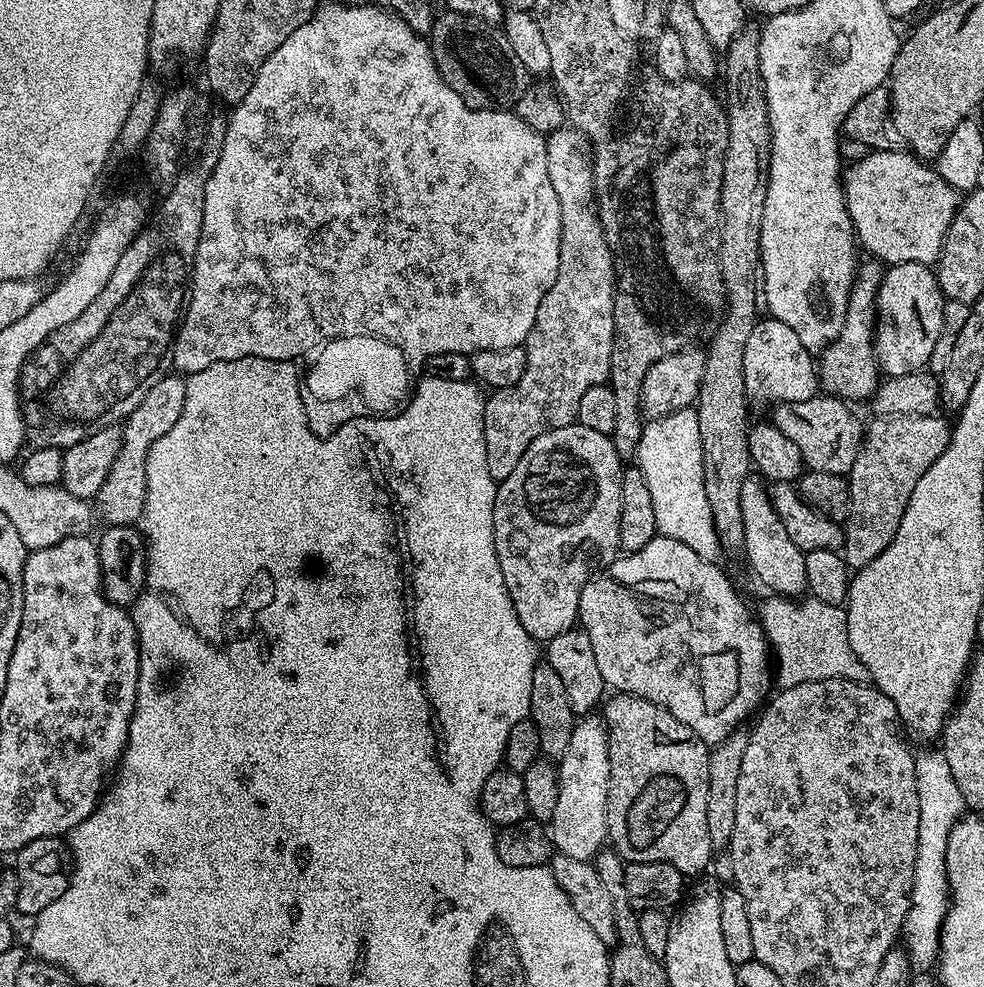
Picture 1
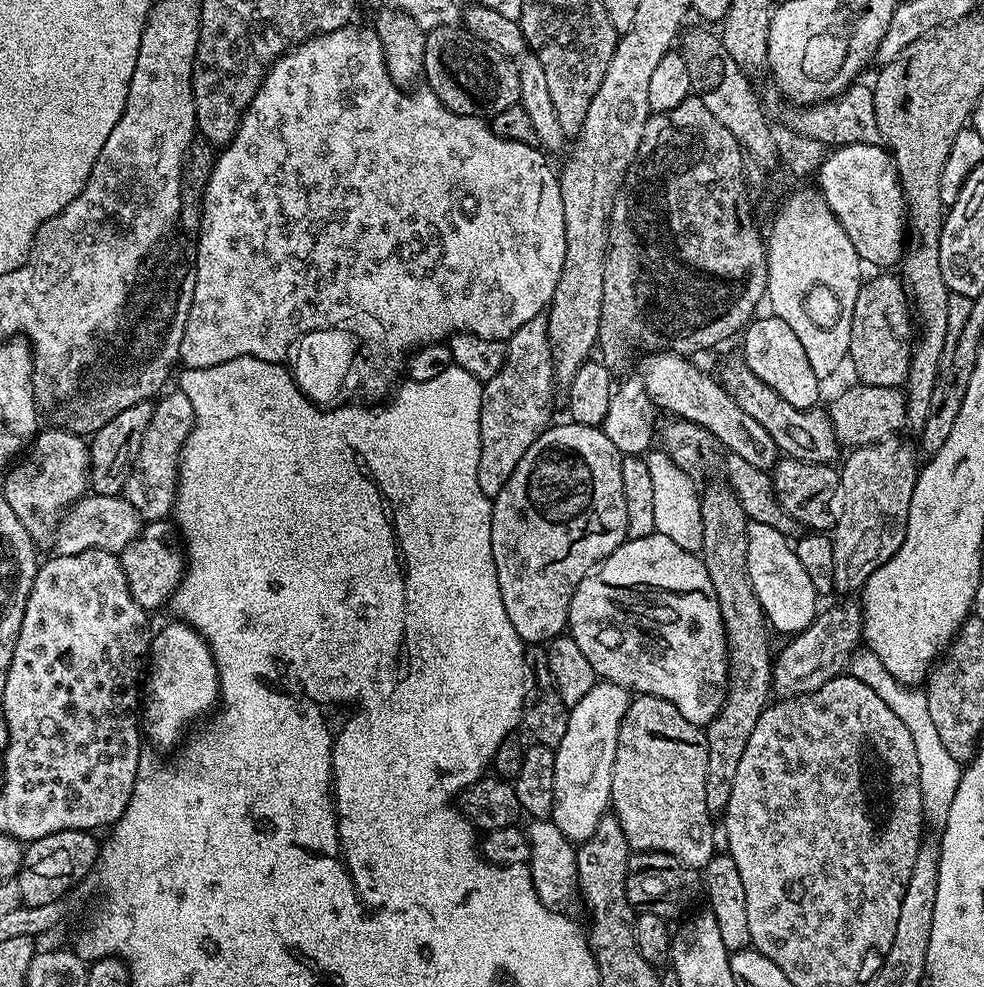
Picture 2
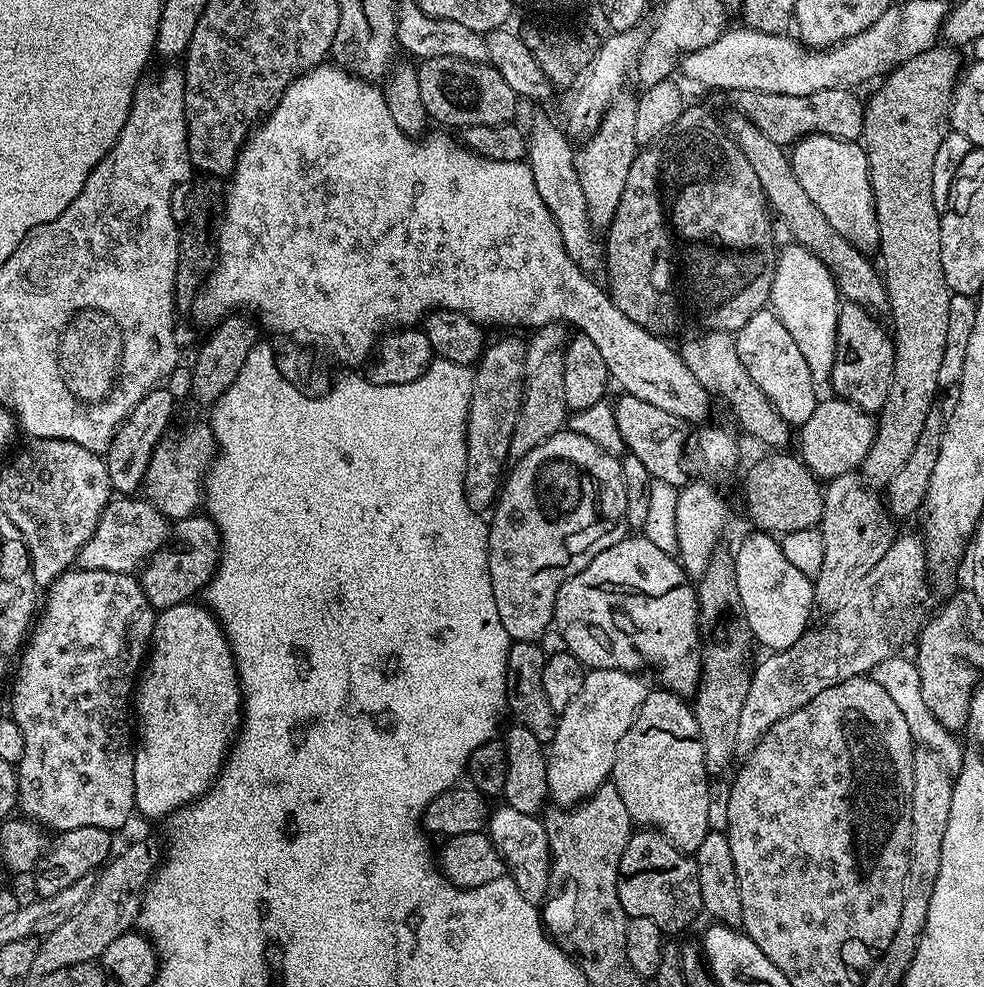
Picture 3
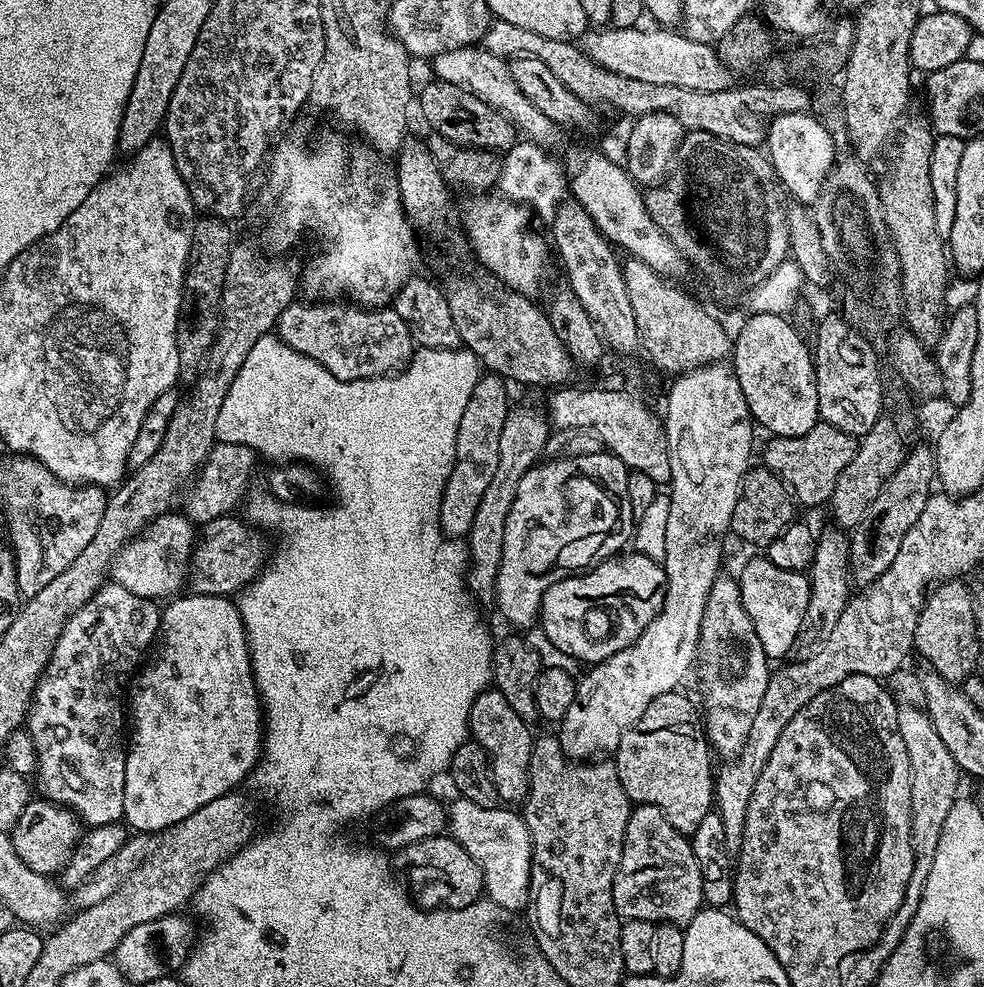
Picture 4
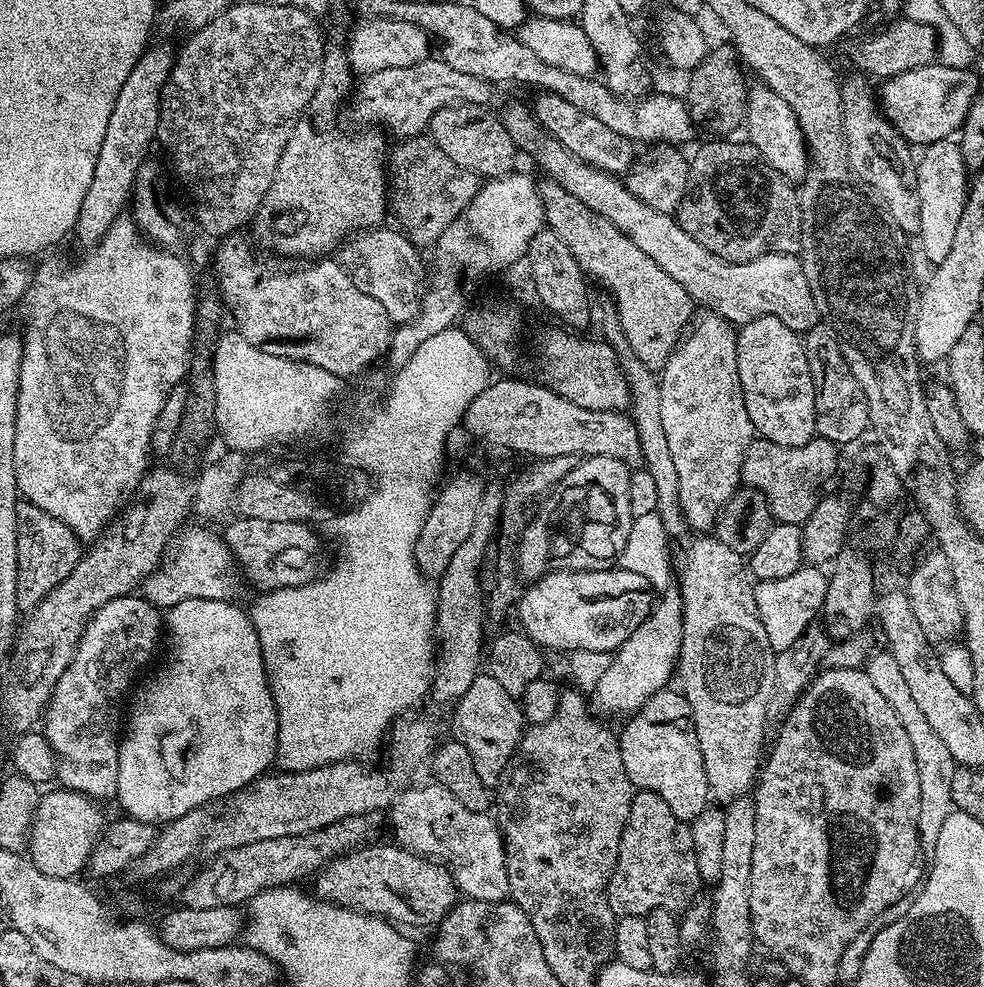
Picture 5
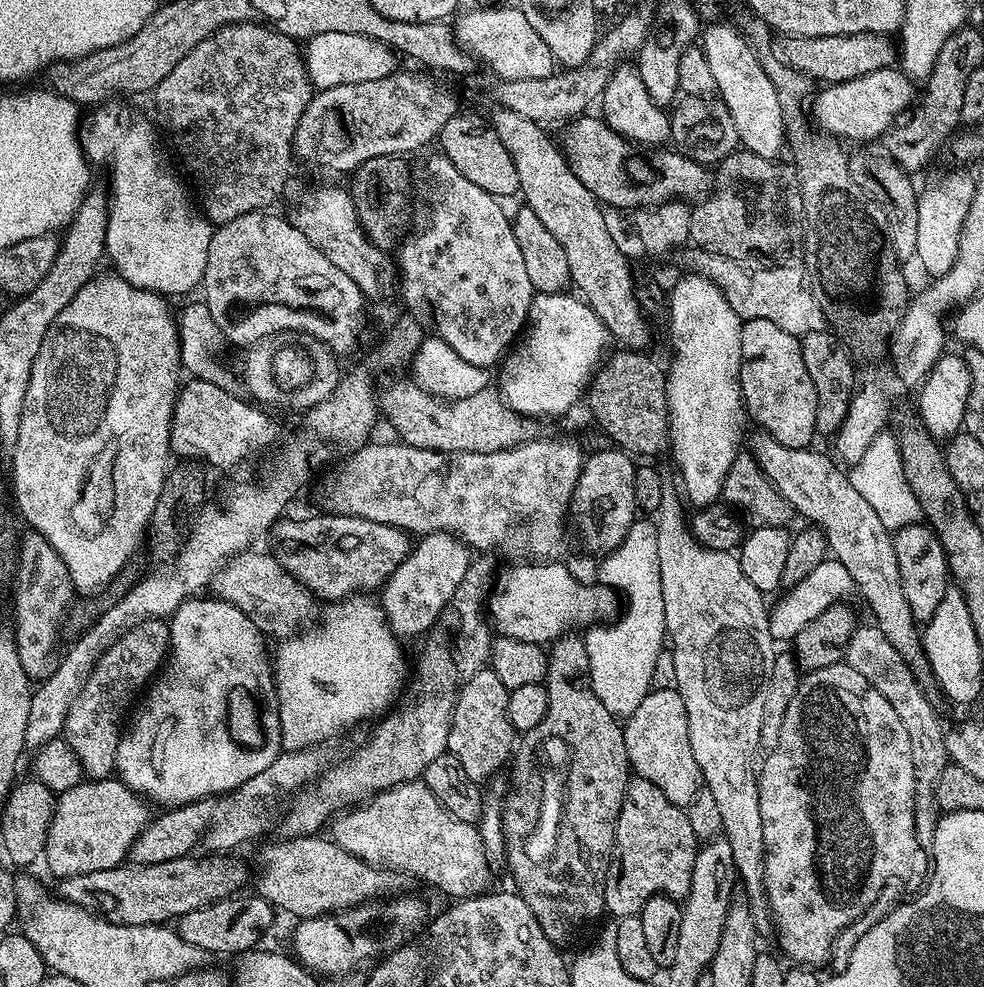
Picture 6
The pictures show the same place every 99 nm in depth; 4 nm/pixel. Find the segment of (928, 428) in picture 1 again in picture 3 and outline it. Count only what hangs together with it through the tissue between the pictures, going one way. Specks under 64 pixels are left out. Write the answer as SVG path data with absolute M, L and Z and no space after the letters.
M856 474L829 480L824 488L824 509L818 525L822 534L822 570L818 570L812 586L812 603L824 614L842 610L842 606L852 601L858 582L878 566L882 554L890 550L898 535L897 521L890 515L885 501L872 493L873 489Z

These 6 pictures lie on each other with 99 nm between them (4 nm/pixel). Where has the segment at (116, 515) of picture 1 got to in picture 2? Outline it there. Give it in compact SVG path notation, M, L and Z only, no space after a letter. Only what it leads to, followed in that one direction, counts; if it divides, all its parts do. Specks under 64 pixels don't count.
M179 390L170 392L155 401L152 421L146 430L146 438L142 438L142 450L138 450L132 477L128 479L122 493L124 499L134 506L134 510L138 510L144 522L162 520L173 515L176 507L176 481L180 479L180 451L190 430L196 427L194 406L190 406L190 398L186 398L186 394Z

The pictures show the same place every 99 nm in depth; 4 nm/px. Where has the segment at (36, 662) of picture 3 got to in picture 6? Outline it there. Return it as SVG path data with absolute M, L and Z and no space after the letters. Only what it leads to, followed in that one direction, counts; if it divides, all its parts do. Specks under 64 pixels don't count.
M163 619L144 620L134 625L106 649L94 666L90 678L74 698L66 714L62 738L78 754L85 777L103 780L115 773L118 742L126 724L124 715L127 714L132 699L139 694L140 687L142 692L165 663L170 651L169 638L170 630Z

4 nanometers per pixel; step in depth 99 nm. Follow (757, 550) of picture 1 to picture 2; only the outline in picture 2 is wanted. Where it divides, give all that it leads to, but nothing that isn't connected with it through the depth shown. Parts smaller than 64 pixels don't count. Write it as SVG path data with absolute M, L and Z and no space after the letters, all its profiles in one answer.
M762 522L749 523L746 534L746 570L750 574L750 586L754 586L754 594L758 596L764 611L764 618L773 629L795 634L806 631L812 625L818 615L818 593L802 562L798 562L798 554L789 537L774 530L774 526L762 526Z

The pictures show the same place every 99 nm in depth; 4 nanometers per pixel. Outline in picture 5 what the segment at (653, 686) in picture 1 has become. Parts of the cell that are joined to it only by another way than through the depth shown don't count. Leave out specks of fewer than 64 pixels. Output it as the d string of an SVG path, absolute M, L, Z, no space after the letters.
M619 566L597 568L595 572L551 572L527 587L518 596L519 627L541 650L565 654L615 652L647 618L654 603L646 578Z

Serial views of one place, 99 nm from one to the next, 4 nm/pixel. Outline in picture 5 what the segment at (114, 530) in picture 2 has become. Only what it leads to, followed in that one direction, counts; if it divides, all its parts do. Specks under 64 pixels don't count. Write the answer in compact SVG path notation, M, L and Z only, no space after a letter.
M192 528L188 532L188 541L185 544L178 544L175 545L176 557L173 558L172 565L168 569L165 567L163 571L153 572L144 581L142 595L145 600L161 610L167 610L178 602L186 602L190 598L232 600L235 597L234 594L241 584L238 579L238 568L232 559L232 551L217 533L215 536L204 528Z

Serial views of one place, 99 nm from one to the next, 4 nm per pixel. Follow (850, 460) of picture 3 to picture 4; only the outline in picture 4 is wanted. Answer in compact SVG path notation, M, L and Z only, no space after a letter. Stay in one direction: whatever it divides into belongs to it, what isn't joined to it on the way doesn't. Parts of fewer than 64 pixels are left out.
M823 422L815 424L805 436L772 436L769 441L764 448L763 467L777 473L801 505L823 506L832 499L838 476L854 458L858 443L857 437L843 428Z

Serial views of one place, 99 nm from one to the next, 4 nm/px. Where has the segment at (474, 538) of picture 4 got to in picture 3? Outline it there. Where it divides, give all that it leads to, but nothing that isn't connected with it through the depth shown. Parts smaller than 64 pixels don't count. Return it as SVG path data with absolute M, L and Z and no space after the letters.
M563 323L547 324L531 333L524 354L524 400L514 422L514 434L510 440L510 457L521 460L534 446L542 446L546 438L558 434L566 424L570 410L566 406L564 349L570 332Z

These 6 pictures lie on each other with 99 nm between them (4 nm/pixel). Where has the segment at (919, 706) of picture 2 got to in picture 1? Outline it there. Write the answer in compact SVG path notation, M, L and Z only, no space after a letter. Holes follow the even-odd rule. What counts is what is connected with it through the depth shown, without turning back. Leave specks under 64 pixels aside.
M768 598L758 608L758 619L764 626L764 635L768 638L774 653L774 680L780 688L789 688L807 680L825 680L842 678L843 680L860 680L865 675L864 666L854 654L848 641L848 614L841 606L830 606L821 600L804 598L797 601L792 598ZM943 751L919 753L916 756L916 781L918 782L918 858L914 862L912 902L904 919L902 944L909 960L917 969L928 968L937 963L940 955L940 932L950 903L948 887L949 864L947 862L948 840L957 820L965 815L966 805L954 774L950 774L950 762Z

